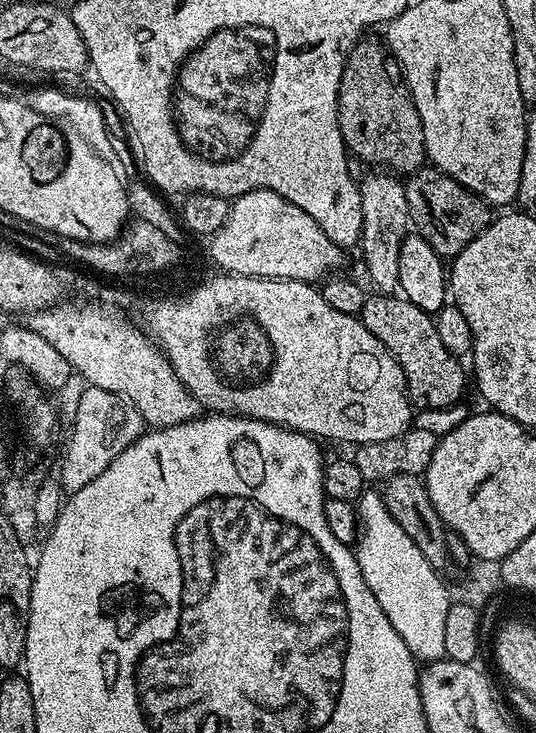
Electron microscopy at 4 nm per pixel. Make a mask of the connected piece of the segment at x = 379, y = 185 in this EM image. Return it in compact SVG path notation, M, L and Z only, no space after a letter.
M376 170L365 180L359 181L360 197L362 198L362 234L358 245L364 251L364 268L372 279L377 293L392 294L400 287L398 278L398 258L402 250L404 237L409 235L410 221L406 190L395 175L383 170Z

